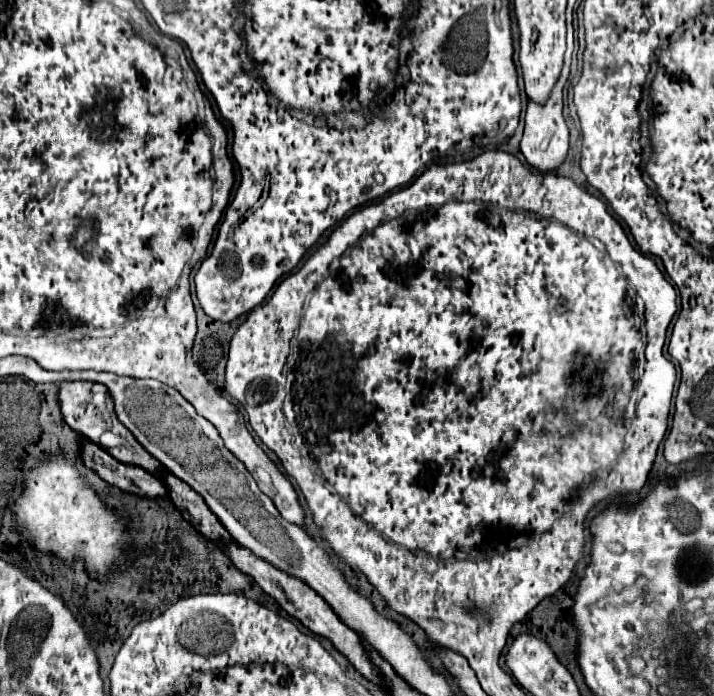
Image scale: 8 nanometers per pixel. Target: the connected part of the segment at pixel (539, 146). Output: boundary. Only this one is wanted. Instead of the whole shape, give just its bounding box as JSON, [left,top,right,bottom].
[521,55,571,173]

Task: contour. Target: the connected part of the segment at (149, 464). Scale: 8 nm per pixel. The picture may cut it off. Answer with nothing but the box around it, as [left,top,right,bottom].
[59,381,165,475]

